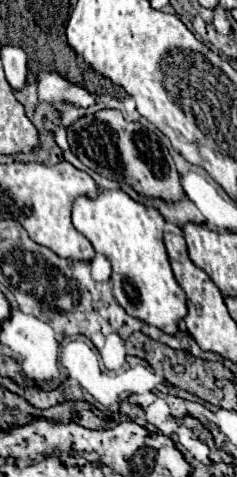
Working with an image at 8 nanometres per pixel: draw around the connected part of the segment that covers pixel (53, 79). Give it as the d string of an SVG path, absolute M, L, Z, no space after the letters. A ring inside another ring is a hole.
M41 72L39 74L39 102L73 102L77 106L91 106L95 104L97 96L87 92L83 86L71 84L59 72Z

